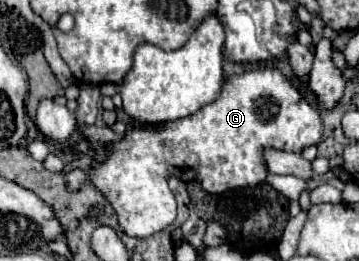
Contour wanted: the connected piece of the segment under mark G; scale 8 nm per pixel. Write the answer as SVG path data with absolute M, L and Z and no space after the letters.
M257 67L257 69L251 69L251 71L245 71L241 75L233 75L225 81L223 85L223 91L221 91L221 99L219 101L213 101L209 105L205 105L203 109L199 109L195 115L191 117L185 117L185 119L177 119L177 121L171 121L171 123L165 123L165 125L147 125L143 129L131 129L127 131L127 137L119 143L111 143L111 155L101 159L99 163L93 165L93 173L91 173L91 181L97 185L97 189L109 199L109 203L113 205L115 213L117 213L117 219L119 219L119 227L125 235L129 237L149 237L157 231L163 231L165 227L169 227L175 219L175 211L171 211L172 205L176 204L175 196L169 185L167 185L167 177L174 176L179 179L199 179L203 183L203 189L209 191L209 193L223 193L223 191L229 191L229 189L237 189L237 187L253 187L257 183L263 183L265 175L267 175L267 169L265 165L261 163L261 149L263 147L275 147L275 149L283 149L283 151L295 151L295 153L301 153L307 145L319 145L319 141L323 139L323 119L321 119L321 113L311 107L307 101L301 101L303 95L301 91L275 67Z

